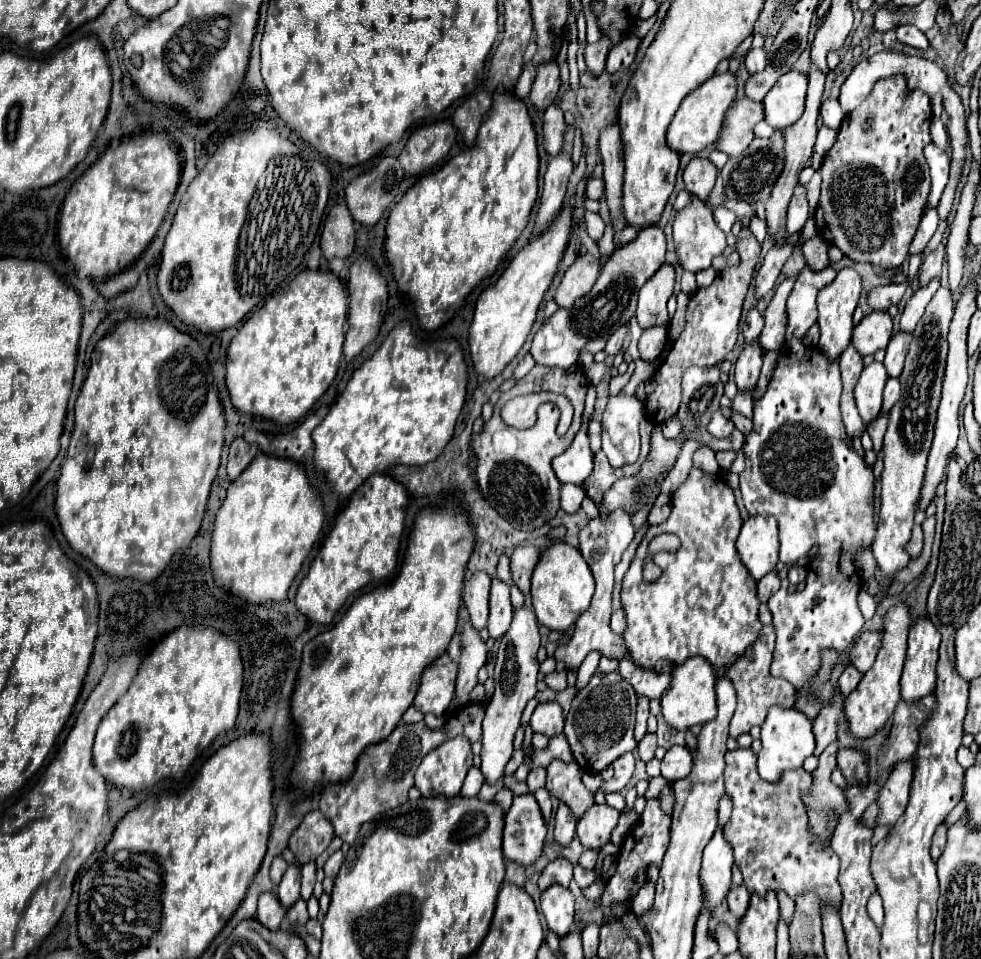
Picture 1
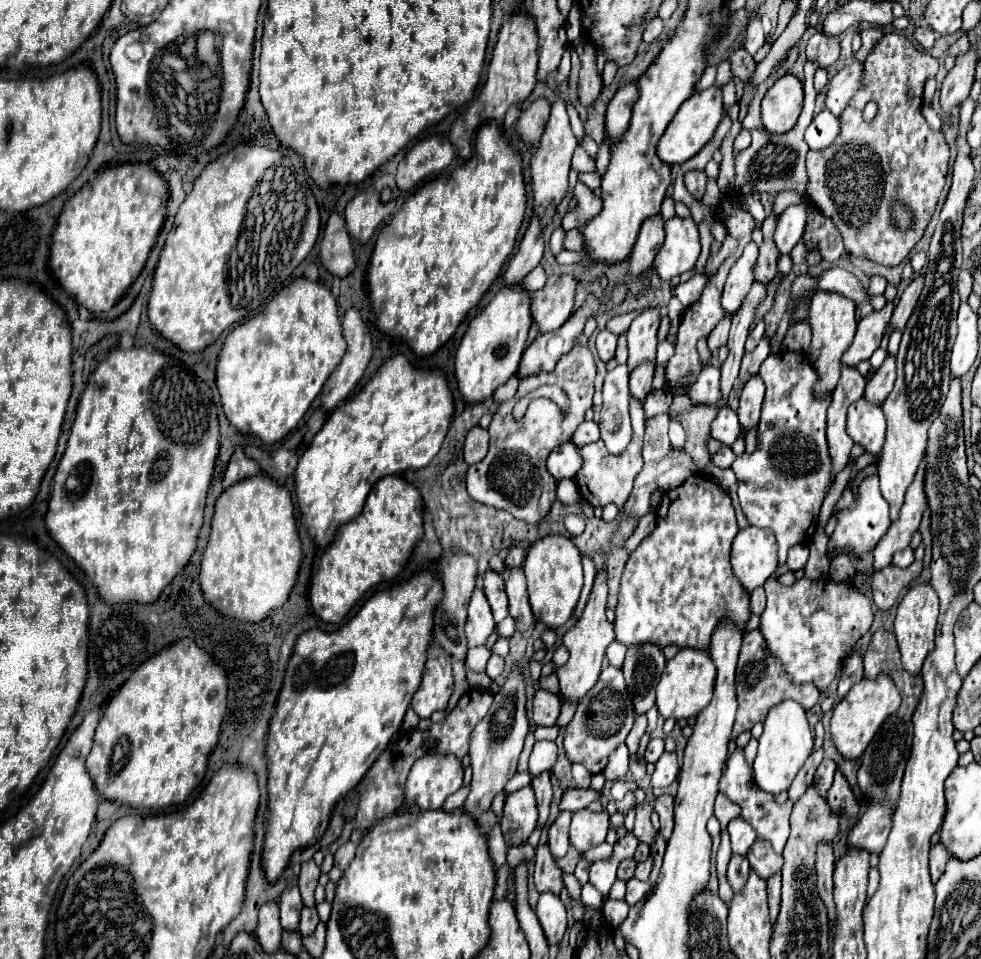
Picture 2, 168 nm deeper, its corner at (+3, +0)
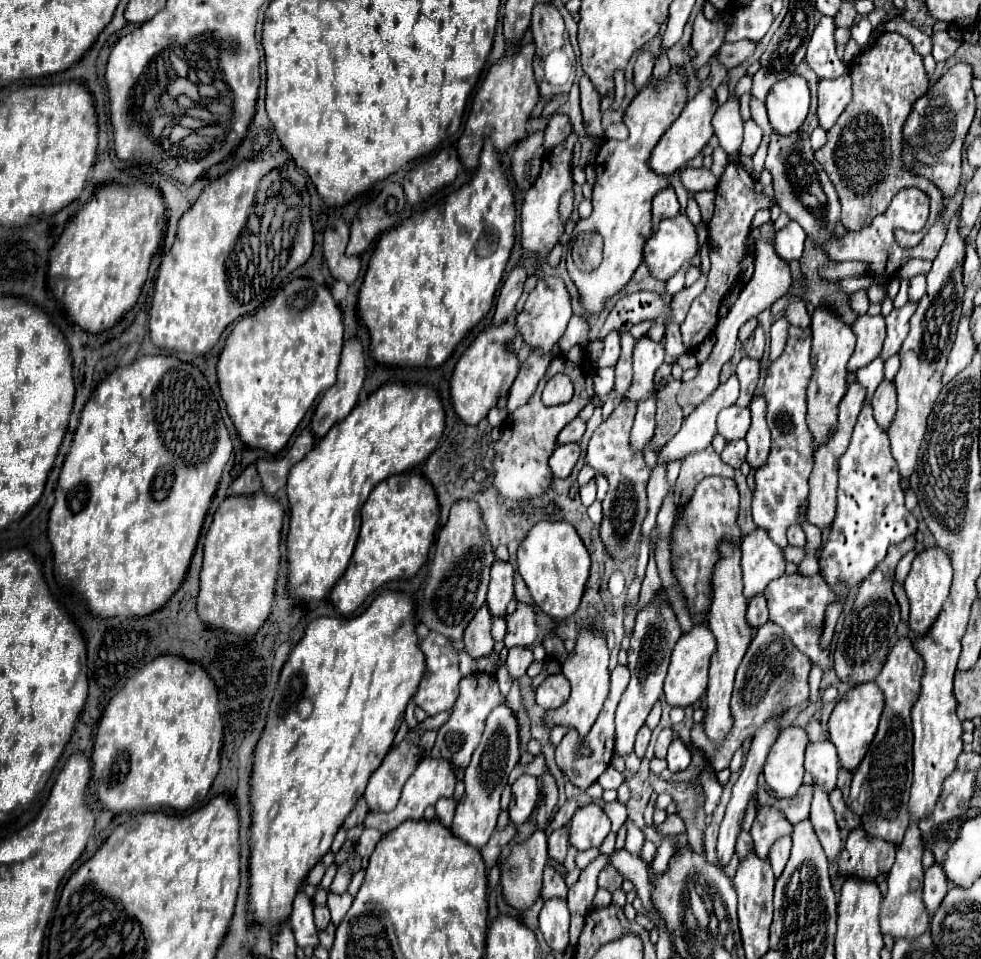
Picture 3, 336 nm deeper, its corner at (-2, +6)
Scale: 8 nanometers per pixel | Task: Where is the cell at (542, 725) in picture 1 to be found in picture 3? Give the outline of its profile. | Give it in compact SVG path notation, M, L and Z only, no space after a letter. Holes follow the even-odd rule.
M563 673L549 675L535 691L537 705L543 709L557 709L569 699L569 691L571 691L571 687Z

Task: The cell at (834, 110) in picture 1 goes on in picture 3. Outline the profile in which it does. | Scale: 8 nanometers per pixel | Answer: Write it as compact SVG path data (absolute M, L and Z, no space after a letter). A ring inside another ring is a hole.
M821 17L807 47L805 61L821 79L837 79L841 77L841 73L847 71L845 61L837 57L834 41L835 29L833 17Z

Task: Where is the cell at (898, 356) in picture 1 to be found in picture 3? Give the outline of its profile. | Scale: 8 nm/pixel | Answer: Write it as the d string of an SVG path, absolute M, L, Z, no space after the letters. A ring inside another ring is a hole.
M883 381L871 401L873 413L875 413L875 421L881 425L881 429L889 431L889 425L893 421L893 413L897 409L897 401L895 401L895 389L891 381Z

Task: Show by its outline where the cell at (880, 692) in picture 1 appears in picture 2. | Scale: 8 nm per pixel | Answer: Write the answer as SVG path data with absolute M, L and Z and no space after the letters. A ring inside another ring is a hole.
M880 673L876 679L862 679L856 687L852 687L852 691L834 707L832 713L832 721L830 721L830 733L832 739L838 747L838 751L846 757L846 759L856 759L860 757L868 743L874 739L876 731L880 729L880 725L888 719L888 715L892 715L898 707L900 707L900 693L894 687L894 681L890 679L890 675Z

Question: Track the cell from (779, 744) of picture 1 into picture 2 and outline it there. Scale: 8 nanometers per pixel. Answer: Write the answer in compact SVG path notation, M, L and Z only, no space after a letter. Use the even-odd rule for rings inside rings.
M784 701L772 707L764 721L764 733L758 739L758 755L754 759L754 781L762 791L768 791L772 795L778 795L780 791L786 791L796 777L798 769L808 759L810 751L814 747L812 731L806 721L806 711L794 703Z

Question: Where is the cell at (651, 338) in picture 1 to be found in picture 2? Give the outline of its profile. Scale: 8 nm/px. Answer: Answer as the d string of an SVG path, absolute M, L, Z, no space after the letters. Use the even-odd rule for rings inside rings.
M654 361L652 363L640 363L632 373L630 373L630 391L634 397L640 401L646 397L646 393L652 391L652 375L654 375Z

